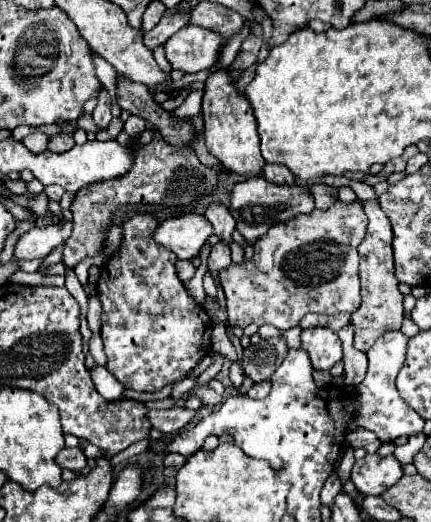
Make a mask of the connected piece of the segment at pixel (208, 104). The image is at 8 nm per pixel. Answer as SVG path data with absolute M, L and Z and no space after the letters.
M216 71L206 79L202 117L204 117L204 143L210 155L214 155L226 171L232 171L244 177L262 175L266 161L260 155L256 121L254 121L250 103L236 91L228 71Z

